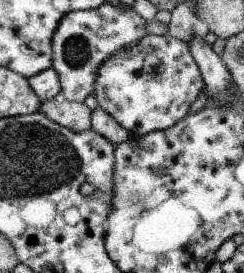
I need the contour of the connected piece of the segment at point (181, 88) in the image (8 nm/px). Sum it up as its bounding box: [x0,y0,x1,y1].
[93,33,203,136]

